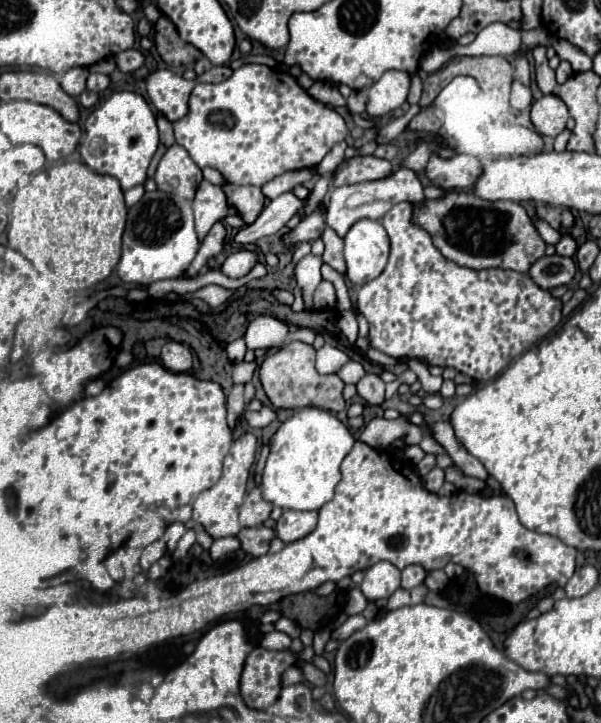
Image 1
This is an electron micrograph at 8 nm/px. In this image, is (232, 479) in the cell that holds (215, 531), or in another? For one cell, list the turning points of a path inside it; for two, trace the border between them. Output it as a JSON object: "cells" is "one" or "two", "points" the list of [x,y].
{"cells":"one","points":[[223,522],[220,518],[210,499]]}

